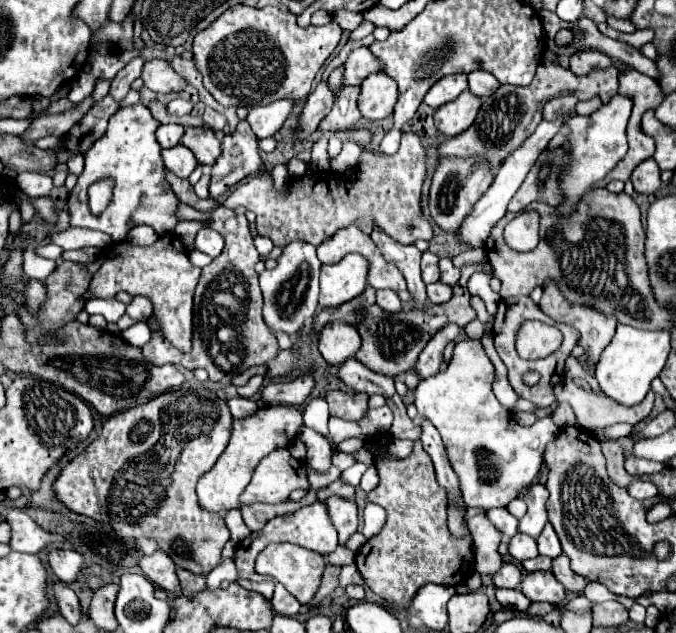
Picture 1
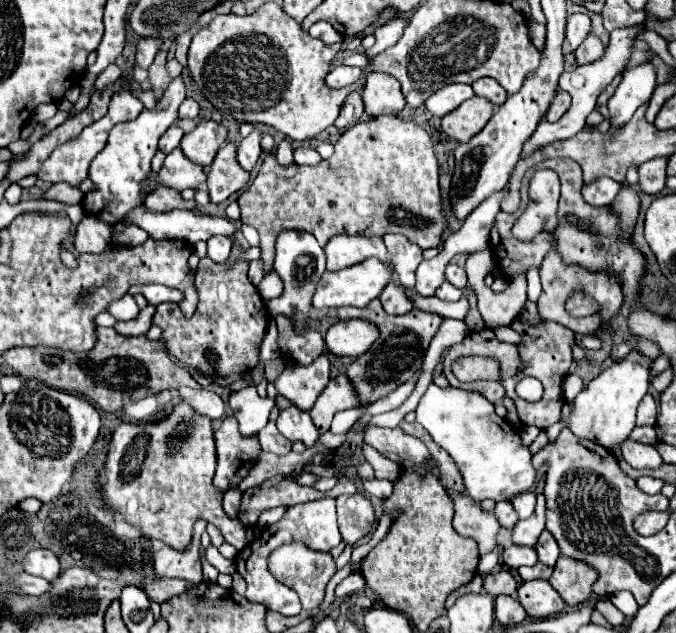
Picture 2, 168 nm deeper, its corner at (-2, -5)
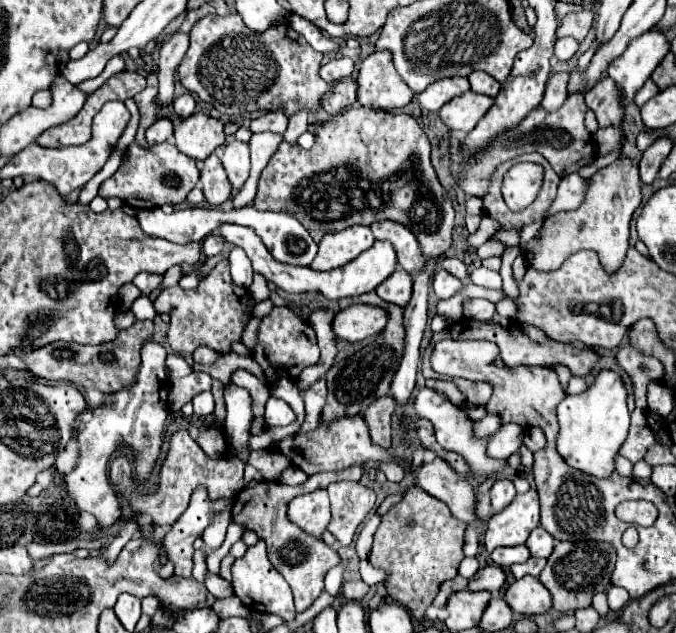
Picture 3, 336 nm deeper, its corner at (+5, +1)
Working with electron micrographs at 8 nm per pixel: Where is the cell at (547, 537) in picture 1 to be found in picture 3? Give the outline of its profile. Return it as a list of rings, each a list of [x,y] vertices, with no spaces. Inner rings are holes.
[[[537,527],[533,529],[525,545],[529,547],[533,557],[549,557],[553,551],[553,537],[543,527]]]

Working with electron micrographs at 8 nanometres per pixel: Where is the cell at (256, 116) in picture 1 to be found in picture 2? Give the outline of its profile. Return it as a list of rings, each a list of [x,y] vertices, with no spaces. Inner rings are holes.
[[[254,129],[254,131],[252,131],[246,139],[242,139],[242,143],[238,145],[236,159],[238,159],[240,167],[242,167],[244,171],[248,171],[248,173],[254,169],[260,153],[262,153],[262,149],[260,149],[260,137],[262,137],[262,133],[260,133],[258,129]]]

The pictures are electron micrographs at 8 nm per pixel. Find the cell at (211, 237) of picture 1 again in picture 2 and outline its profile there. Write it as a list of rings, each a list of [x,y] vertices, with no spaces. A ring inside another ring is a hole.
[[[216,235],[208,239],[208,257],[214,263],[224,263],[230,257],[232,251],[232,239],[224,235]]]

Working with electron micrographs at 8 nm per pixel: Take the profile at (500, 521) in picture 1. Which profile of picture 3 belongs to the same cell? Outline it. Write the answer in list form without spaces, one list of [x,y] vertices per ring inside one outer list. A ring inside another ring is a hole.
[[[499,479],[495,481],[495,485],[491,487],[491,505],[493,505],[493,511],[503,511],[513,499],[515,499],[515,487],[509,479]]]

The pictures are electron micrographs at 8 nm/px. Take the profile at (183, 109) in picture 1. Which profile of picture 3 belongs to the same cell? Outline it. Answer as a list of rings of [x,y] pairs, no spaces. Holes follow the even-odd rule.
[[[185,93],[185,95],[177,97],[177,99],[173,101],[173,111],[175,111],[181,119],[193,115],[193,111],[195,111],[195,99],[193,99],[193,95],[191,95],[191,93]]]

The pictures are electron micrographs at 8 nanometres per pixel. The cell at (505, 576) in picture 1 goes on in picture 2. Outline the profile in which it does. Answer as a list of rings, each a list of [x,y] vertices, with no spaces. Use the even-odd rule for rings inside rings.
[[[498,571],[484,575],[484,591],[498,597],[498,595],[512,595],[516,591],[516,579],[510,575],[510,571]]]

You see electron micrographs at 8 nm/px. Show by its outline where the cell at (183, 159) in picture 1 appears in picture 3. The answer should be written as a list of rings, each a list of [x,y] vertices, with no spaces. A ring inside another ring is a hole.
[[[165,141],[161,145],[153,145],[151,149],[143,149],[137,143],[129,145],[129,159],[119,167],[119,171],[101,183],[99,195],[103,199],[119,197],[123,203],[133,209],[153,209],[165,203],[181,203],[187,193],[199,181],[199,169],[195,159],[183,155],[173,143]]]

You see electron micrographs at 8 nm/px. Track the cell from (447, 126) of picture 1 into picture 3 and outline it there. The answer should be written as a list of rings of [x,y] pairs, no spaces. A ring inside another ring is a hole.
[[[467,91],[455,99],[451,99],[441,111],[441,121],[451,129],[451,131],[461,131],[469,133],[475,129],[479,119],[487,113],[487,109],[493,105],[491,97]]]

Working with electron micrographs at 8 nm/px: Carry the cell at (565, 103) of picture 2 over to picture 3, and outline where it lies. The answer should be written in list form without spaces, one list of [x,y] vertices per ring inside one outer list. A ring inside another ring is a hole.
[[[555,73],[555,75],[549,77],[547,89],[545,89],[545,95],[543,95],[543,101],[541,101],[541,107],[545,111],[557,111],[565,103],[567,81],[569,81],[567,73]]]

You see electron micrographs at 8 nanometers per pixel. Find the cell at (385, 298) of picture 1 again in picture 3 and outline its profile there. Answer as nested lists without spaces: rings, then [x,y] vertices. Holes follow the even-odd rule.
[[[397,269],[393,275],[389,275],[389,279],[385,279],[385,283],[381,283],[381,287],[377,287],[377,295],[383,301],[405,307],[411,299],[411,285],[413,277],[407,271]]]

